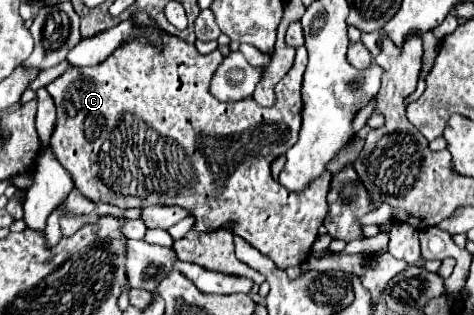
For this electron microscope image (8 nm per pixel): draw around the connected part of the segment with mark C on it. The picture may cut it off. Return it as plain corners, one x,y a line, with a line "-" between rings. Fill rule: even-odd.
166,37
166,45
164,49
156,49
152,45
148,45
146,41
130,41
124,43
122,47
118,47
106,61
102,61
96,67
72,67
70,71
66,71
64,75
60,75
58,79
54,79
46,89
52,95
54,103
56,103
56,127
54,133
50,137
50,149
56,155
56,159
62,163
62,167
70,173
74,187
92,203
110,203
110,205
180,205
190,209
190,213
196,217
196,229
198,231
208,231
208,229
218,229
218,227
230,227
234,229
236,235
244,237
252,247
256,247
262,255
270,257
280,269
288,269
294,265
302,265
310,251
314,241
318,239
318,229
324,223
324,217
328,213
328,203
326,203
326,195
330,189
332,174
327,171
314,181
314,185
310,185
306,191
302,193
290,193
286,191
286,187
282,187
280,183
276,183
270,175
270,163
280,157
286,155
286,151
298,141
298,131
302,125
302,75
306,71
306,47
298,47
296,49
296,59
292,69
288,71
288,75
282,77
282,81
276,85
278,93
276,93
276,103
272,107
260,107
254,99
242,99
238,103
220,103
218,99
214,99
214,95
210,95
210,79
214,75
214,71
218,69
218,63
222,63
222,53
216,49
208,55
200,55
198,49
194,47
194,43
188,43
184,39
178,37

